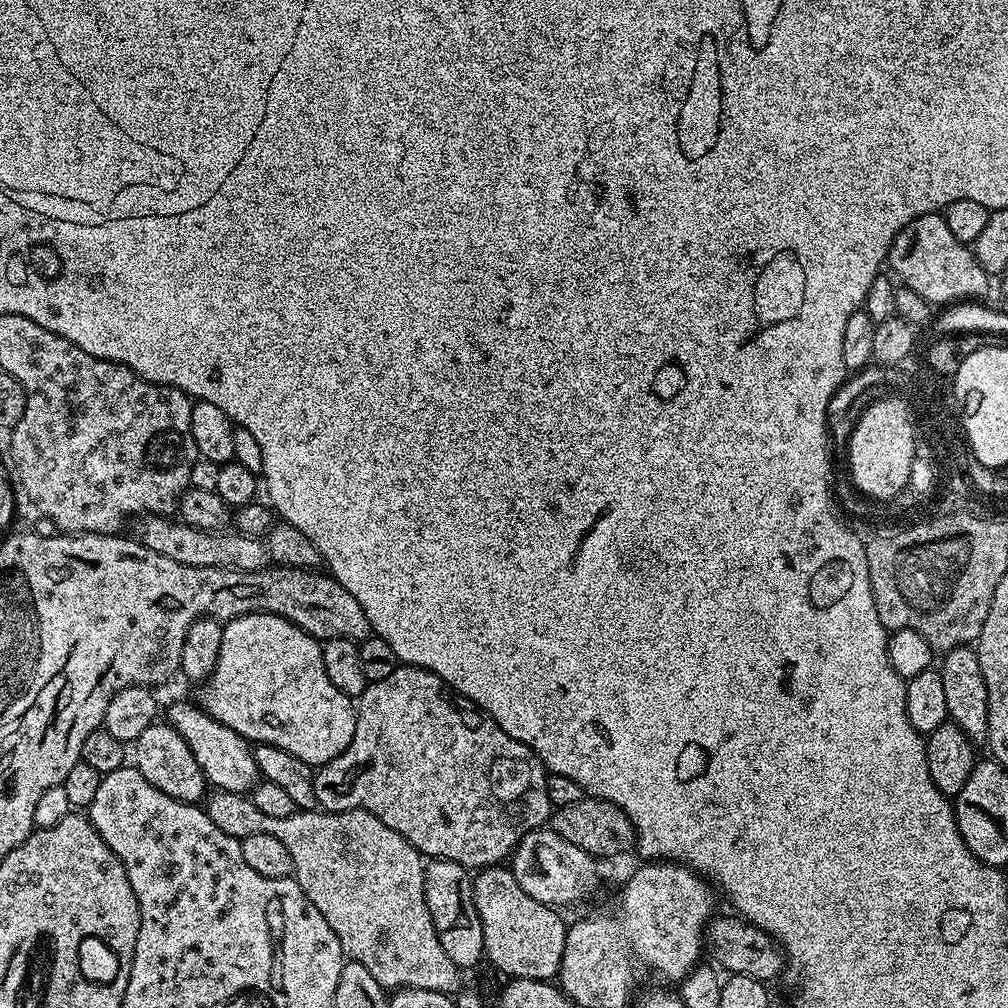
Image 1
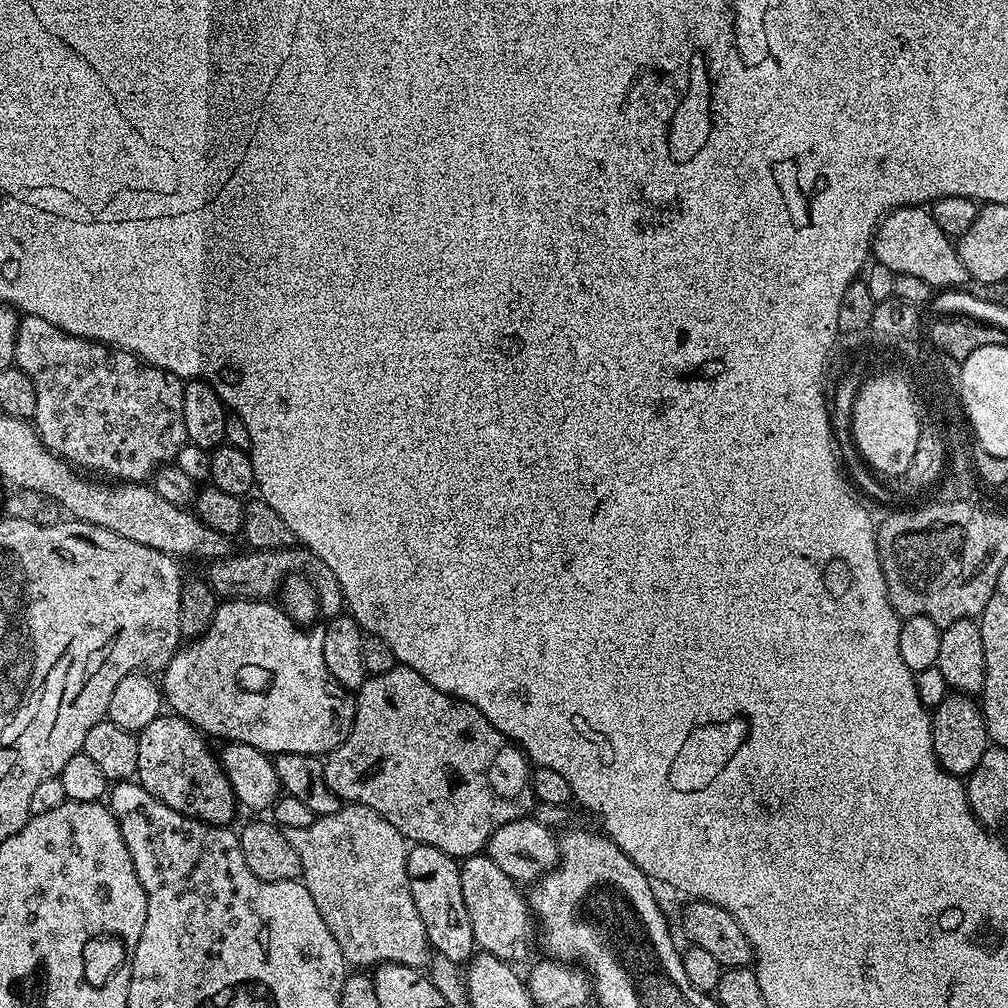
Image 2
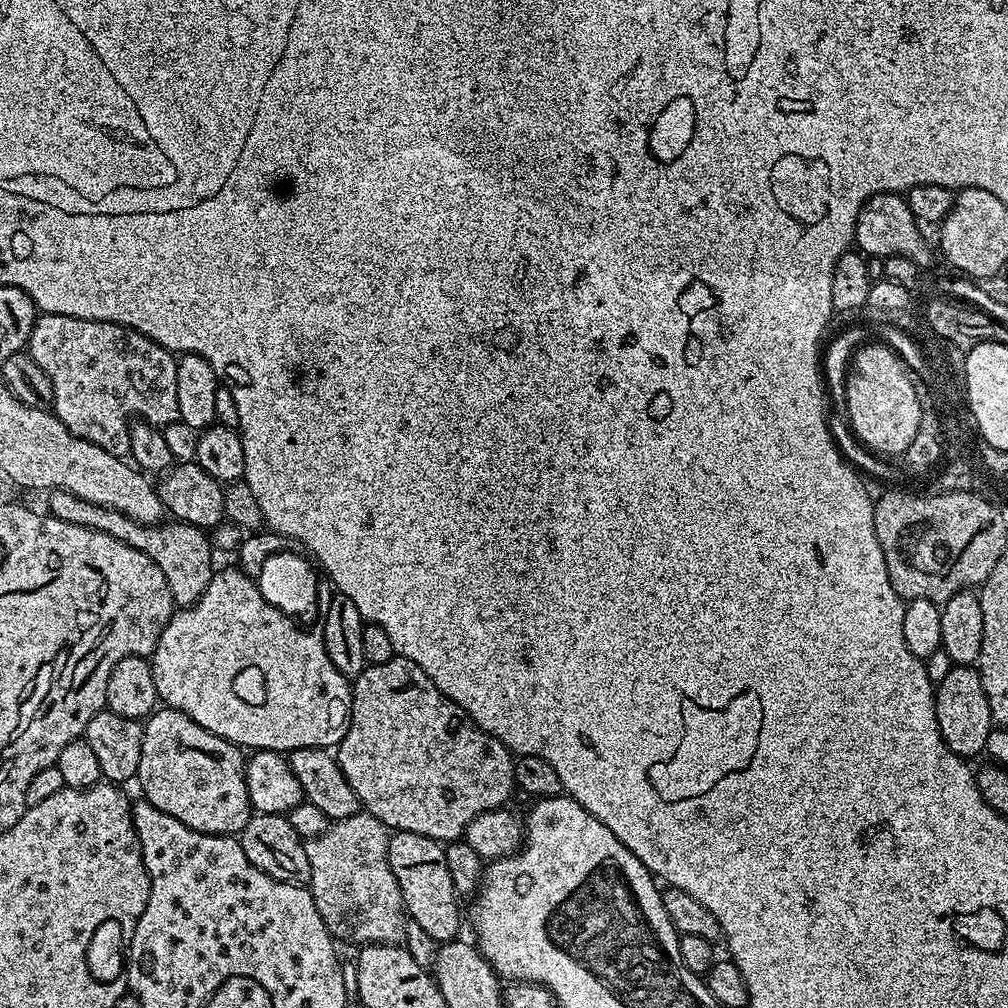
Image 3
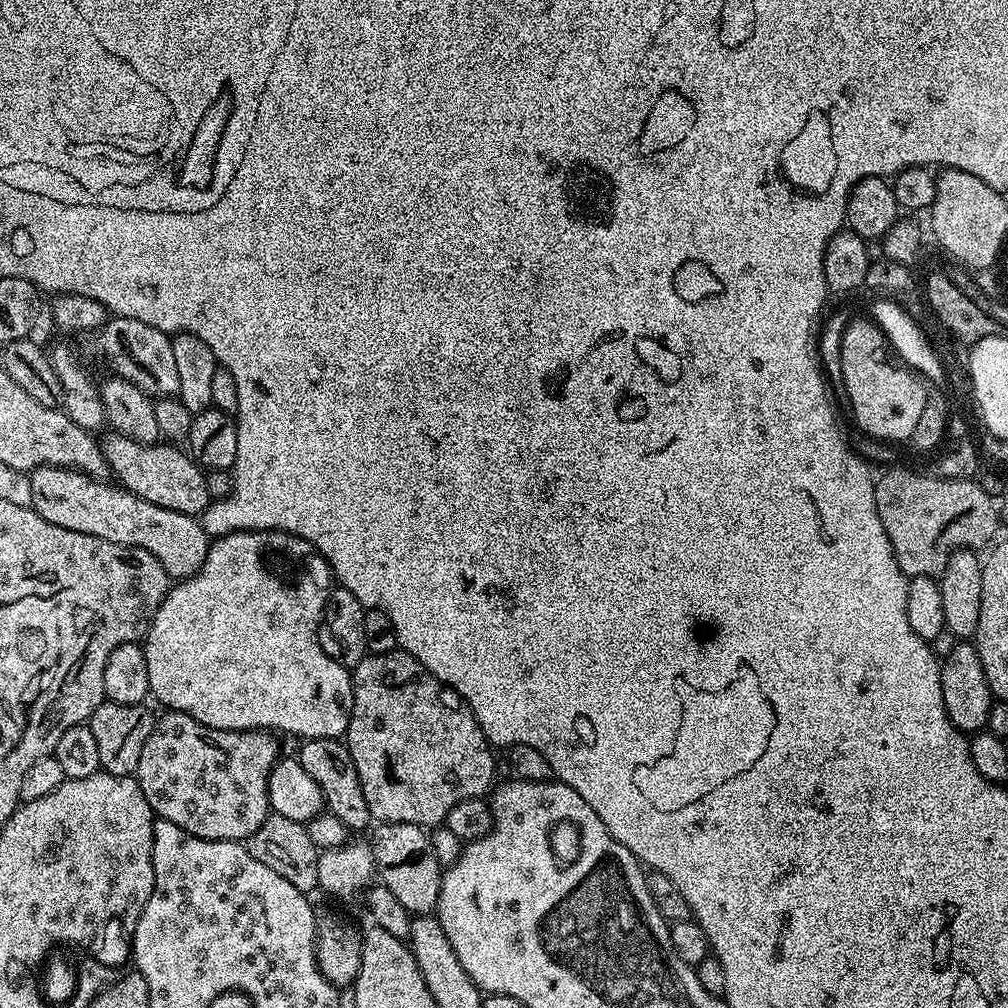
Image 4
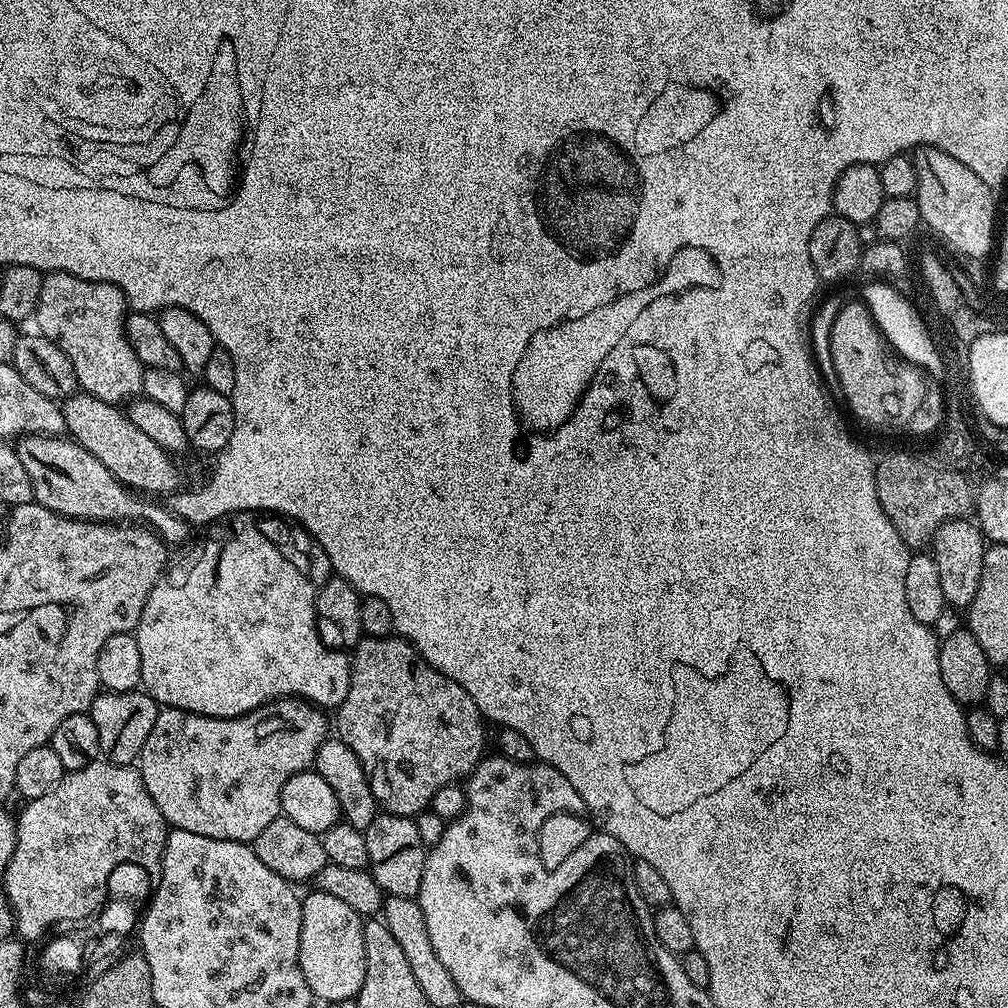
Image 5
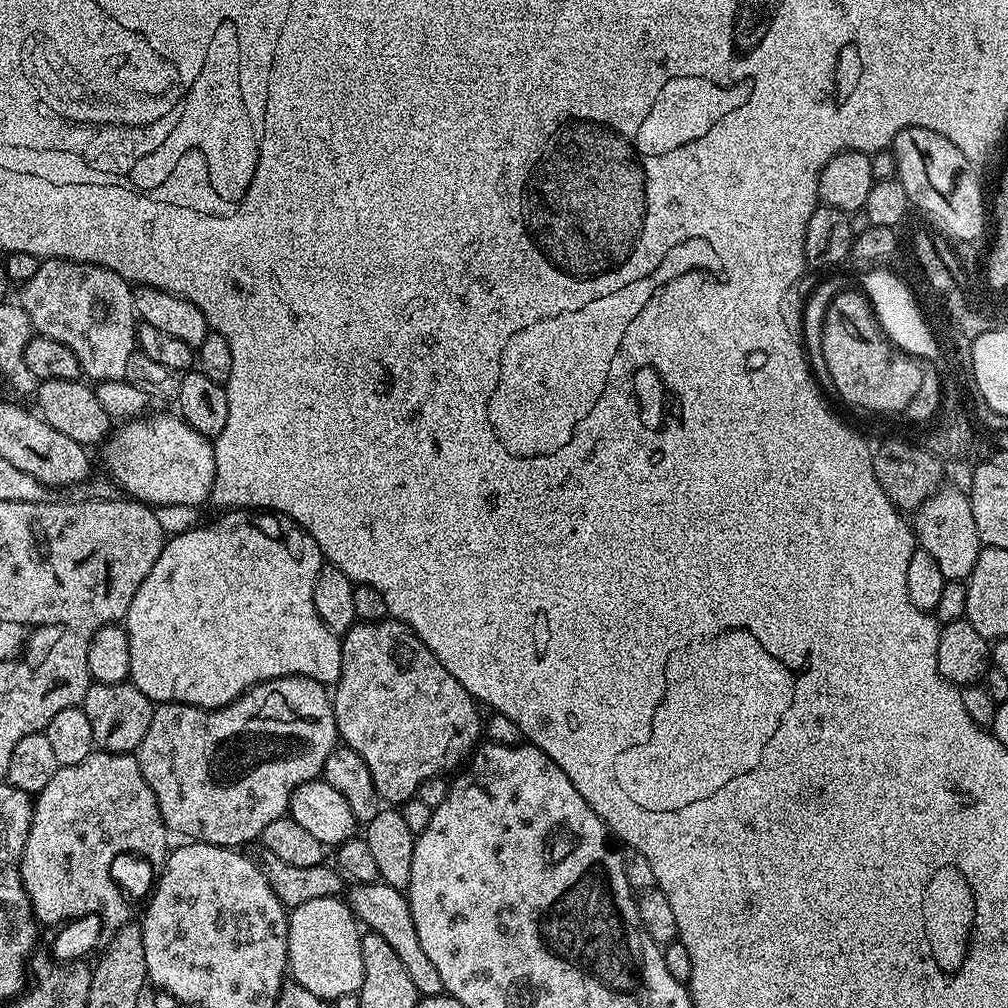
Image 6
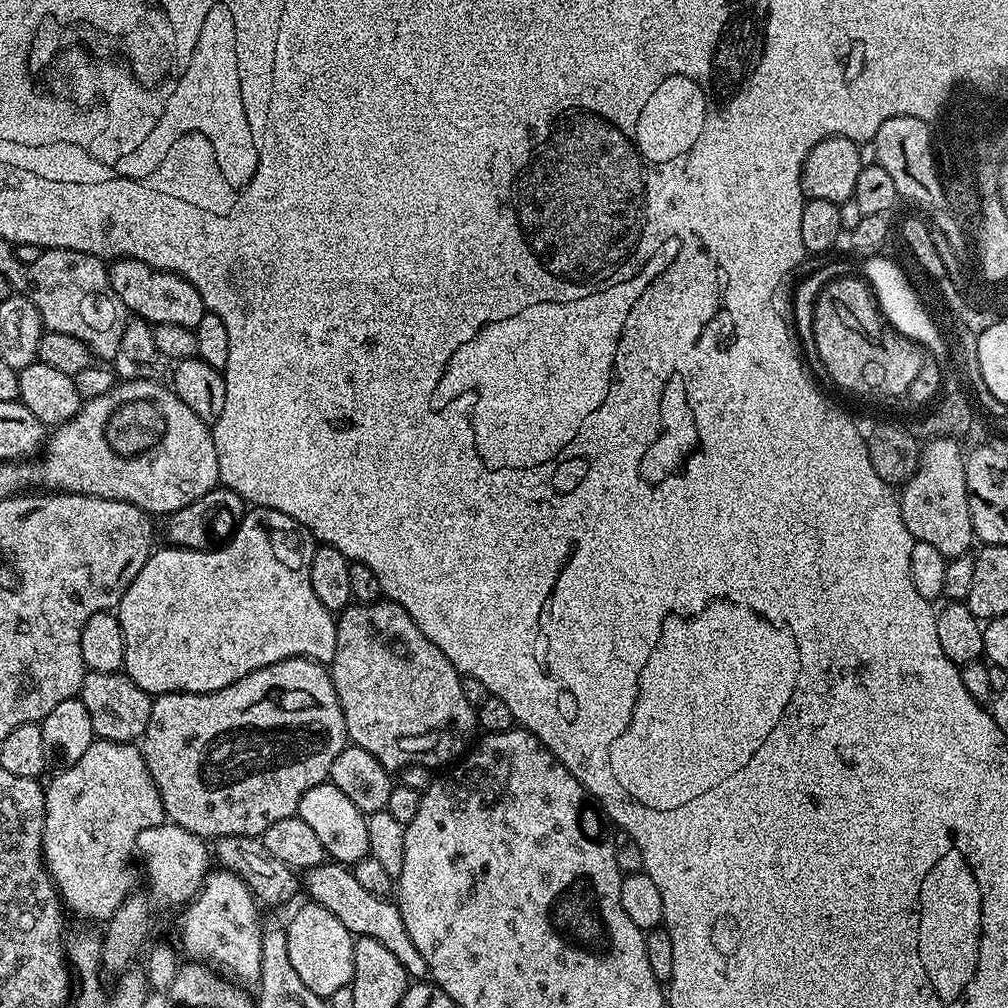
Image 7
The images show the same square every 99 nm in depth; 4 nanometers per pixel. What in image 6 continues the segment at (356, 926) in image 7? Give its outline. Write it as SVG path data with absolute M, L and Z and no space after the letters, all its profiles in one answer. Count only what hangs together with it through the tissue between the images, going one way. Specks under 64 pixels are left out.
M383 882L352 884L346 892L346 903L357 921L367 931L378 934L382 938L386 938L386 942L390 942L390 947L394 949L394 954L398 954L402 966L406 966L406 974L410 974L410 982L414 982L421 997L439 996L444 992L438 970L430 963L430 958L426 958L426 954L418 942L418 930L414 930L414 918L410 914L408 898L401 889Z

